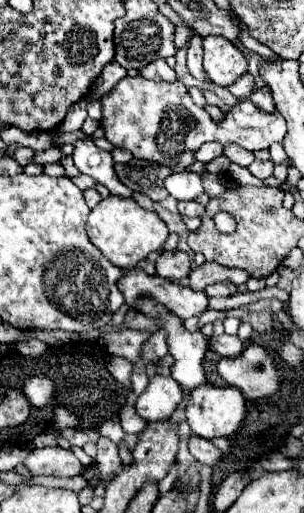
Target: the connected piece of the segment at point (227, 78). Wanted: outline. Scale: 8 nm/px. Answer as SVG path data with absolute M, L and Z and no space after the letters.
M203 38L203 50L203 70L215 86L231 86L247 72L247 60L243 52L231 42L225 42L225 38Z

